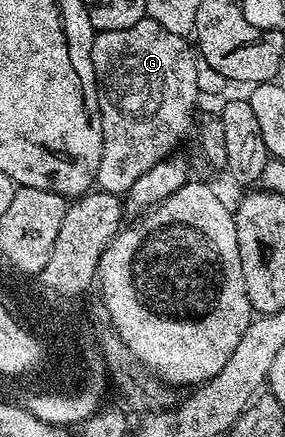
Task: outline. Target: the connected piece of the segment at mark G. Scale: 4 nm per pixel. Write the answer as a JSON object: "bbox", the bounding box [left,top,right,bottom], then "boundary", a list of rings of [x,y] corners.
{"bbox":[92,17,201,196],"boundary":[[[147,17],[130,29],[93,34],[92,64],[102,117],[102,157],[95,182],[99,190],[123,196],[146,169],[173,154],[188,130],[193,130],[192,106],[201,98],[197,58],[185,36],[170,33]]]}

